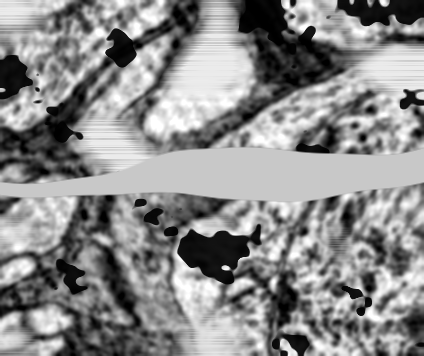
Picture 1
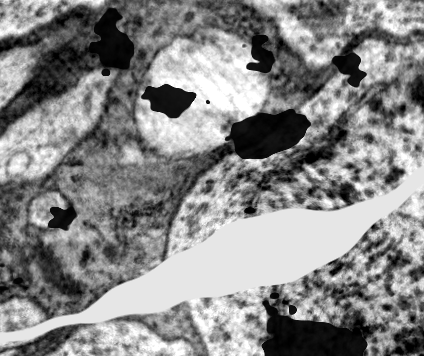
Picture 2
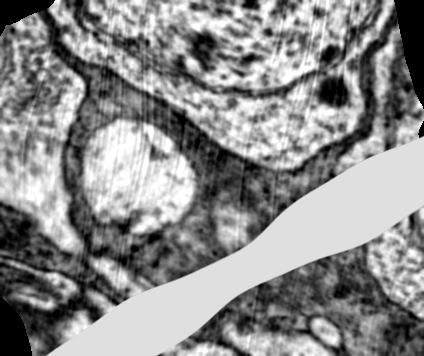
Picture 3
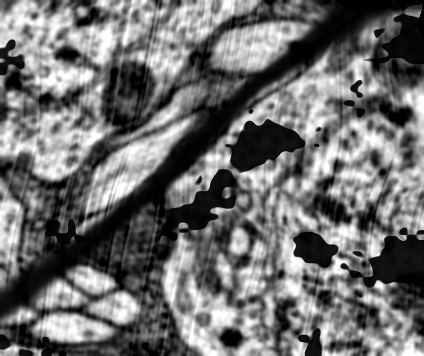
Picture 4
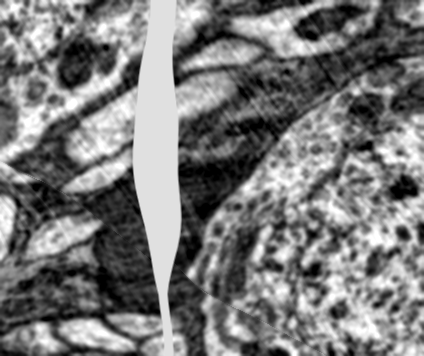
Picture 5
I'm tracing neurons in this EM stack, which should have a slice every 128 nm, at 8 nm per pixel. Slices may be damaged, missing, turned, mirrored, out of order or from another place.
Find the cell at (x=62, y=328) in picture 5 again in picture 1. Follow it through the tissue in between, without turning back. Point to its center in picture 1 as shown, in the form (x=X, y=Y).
(x=8, y=332)

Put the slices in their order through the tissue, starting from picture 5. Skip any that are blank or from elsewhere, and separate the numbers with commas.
5, 4, 1, 2, 3

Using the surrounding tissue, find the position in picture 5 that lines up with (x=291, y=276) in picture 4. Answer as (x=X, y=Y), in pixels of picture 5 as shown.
(x=310, y=277)

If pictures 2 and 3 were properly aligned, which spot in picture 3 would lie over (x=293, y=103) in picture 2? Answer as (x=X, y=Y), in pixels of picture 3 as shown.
(x=114, y=90)

